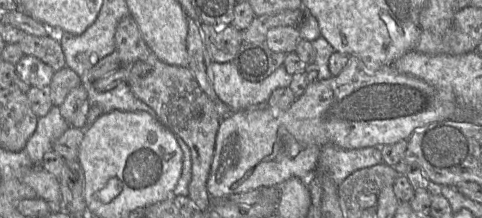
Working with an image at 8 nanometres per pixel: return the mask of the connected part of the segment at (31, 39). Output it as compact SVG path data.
M50 30L49 36L38 37L25 34L19 41L24 55L35 56L55 72L66 66L65 57L60 46L60 33Z

